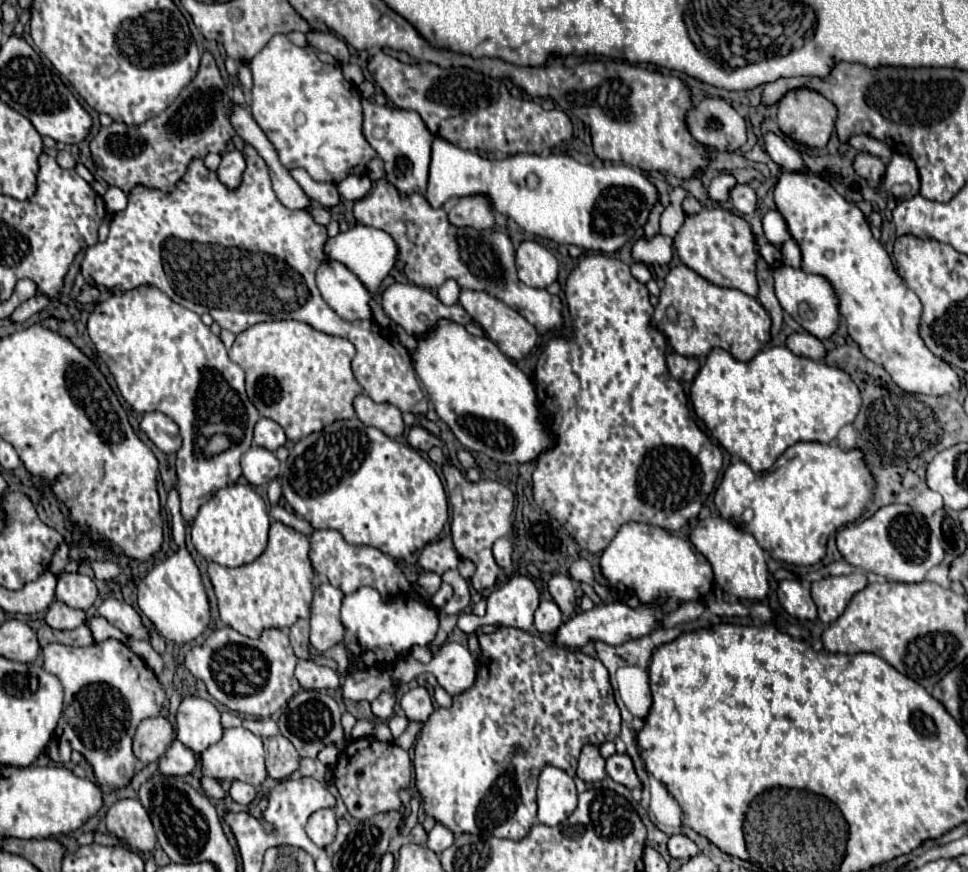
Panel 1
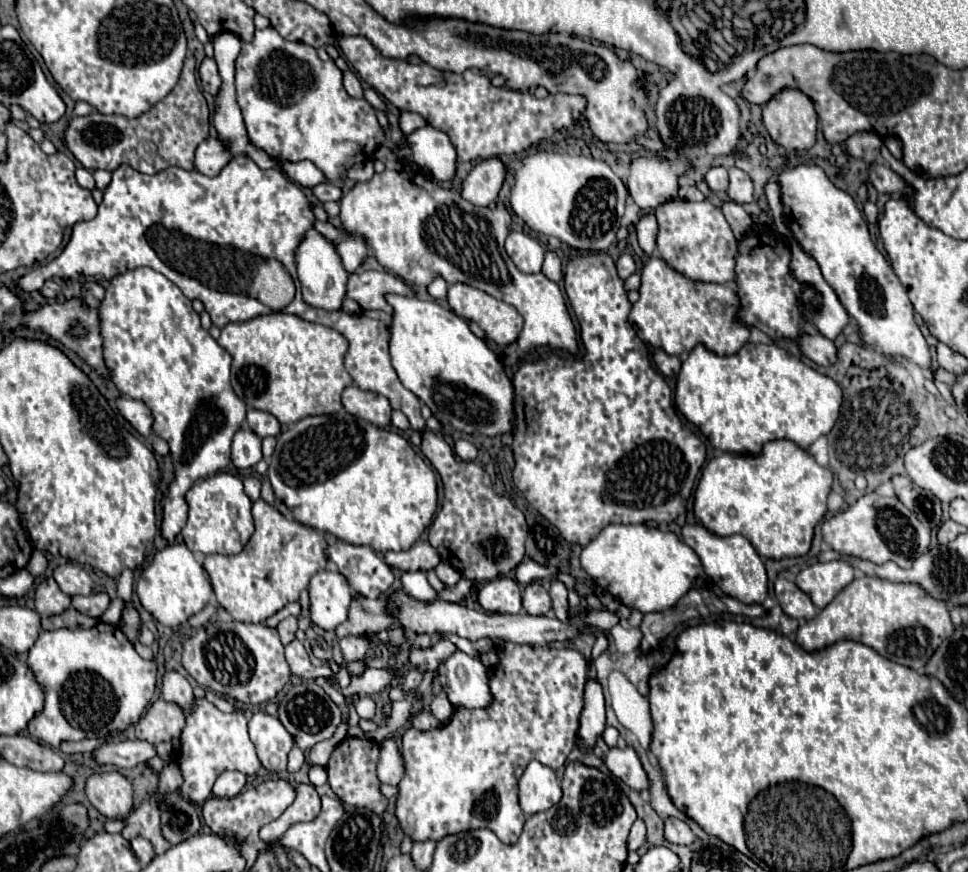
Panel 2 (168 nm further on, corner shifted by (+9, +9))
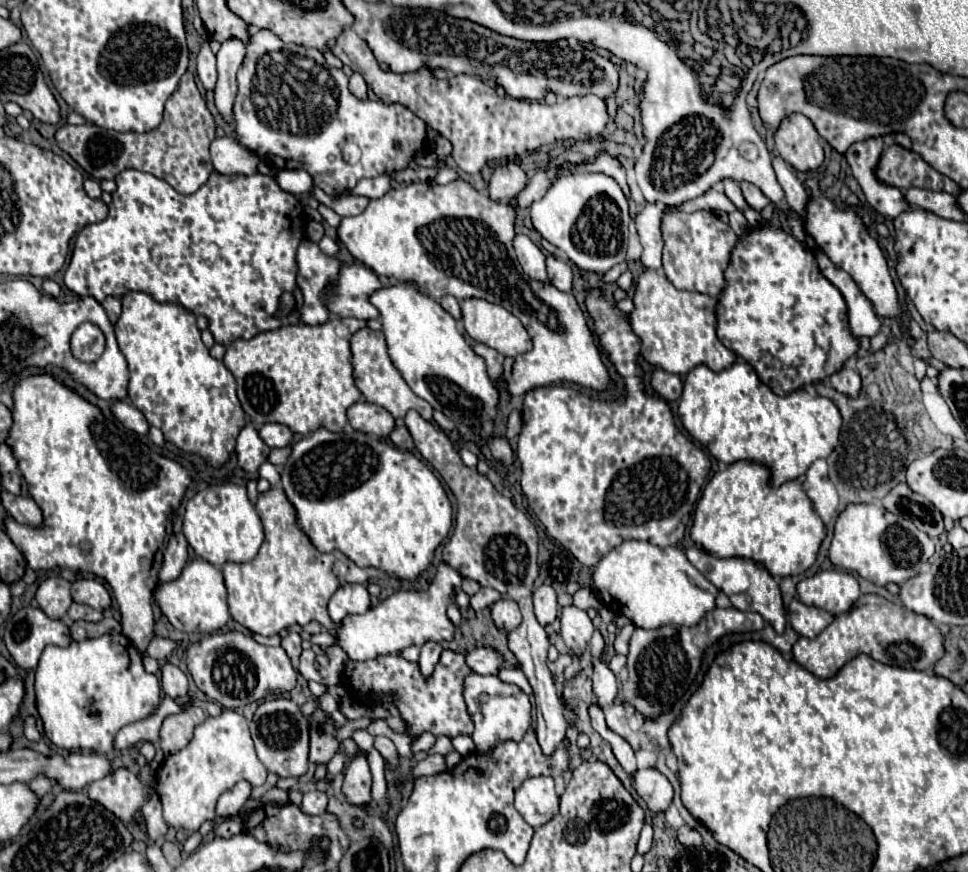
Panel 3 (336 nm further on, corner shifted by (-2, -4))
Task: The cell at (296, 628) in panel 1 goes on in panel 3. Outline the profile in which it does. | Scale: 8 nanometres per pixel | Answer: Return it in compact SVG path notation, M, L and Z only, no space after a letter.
M289 632L283 640L281 640L281 646L285 648L285 652L289 654L289 658L291 658L291 662L293 662L293 666L297 668L297 664L299 664L299 656L301 656L301 636L297 634L297 632Z

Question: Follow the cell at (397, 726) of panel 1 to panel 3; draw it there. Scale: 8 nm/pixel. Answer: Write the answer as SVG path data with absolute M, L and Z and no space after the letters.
M337 752L337 754L329 760L329 764L327 764L327 772L329 772L329 774L341 774L341 772L343 772L343 768L345 768L345 764L347 764L347 762L351 762L355 756L357 756L357 754Z

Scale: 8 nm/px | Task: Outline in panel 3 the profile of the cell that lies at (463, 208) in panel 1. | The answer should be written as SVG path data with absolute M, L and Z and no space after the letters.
M517 164L497 166L487 186L489 198L495 202L509 202L521 192L521 188L525 188L525 184L527 184L527 176L521 170L521 166Z

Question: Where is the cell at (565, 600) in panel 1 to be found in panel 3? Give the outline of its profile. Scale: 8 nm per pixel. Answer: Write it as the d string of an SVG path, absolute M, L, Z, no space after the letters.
M565 606L561 608L559 620L561 620L561 636L565 644L579 656L585 650L595 630L591 618L587 616L587 612L579 610L577 606Z

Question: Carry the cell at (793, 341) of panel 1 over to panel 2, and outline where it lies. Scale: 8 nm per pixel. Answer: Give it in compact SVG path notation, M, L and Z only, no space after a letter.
M816 333L816 335L800 335L798 345L800 345L802 353L804 353L810 361L814 361L816 365L830 367L830 365L834 365L836 359L838 359L838 355L836 355L838 349L836 349L836 345L834 345L830 339L822 337L820 333Z

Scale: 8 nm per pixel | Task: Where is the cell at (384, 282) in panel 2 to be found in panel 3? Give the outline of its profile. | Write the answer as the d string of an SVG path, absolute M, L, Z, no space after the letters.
M355 262L343 264L339 282L327 290L327 306L337 316L353 316L361 320L379 318L379 310L369 302L369 294L381 290L381 282L373 270Z

